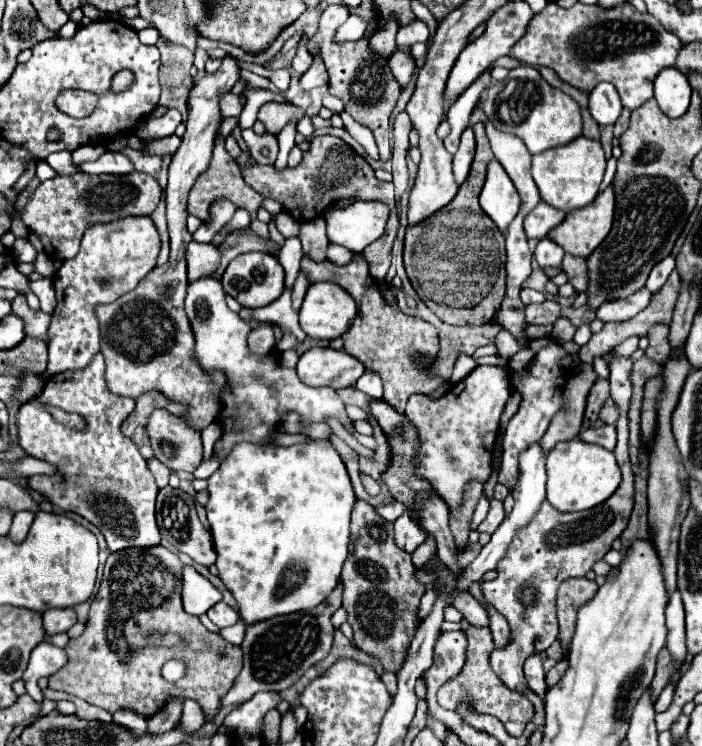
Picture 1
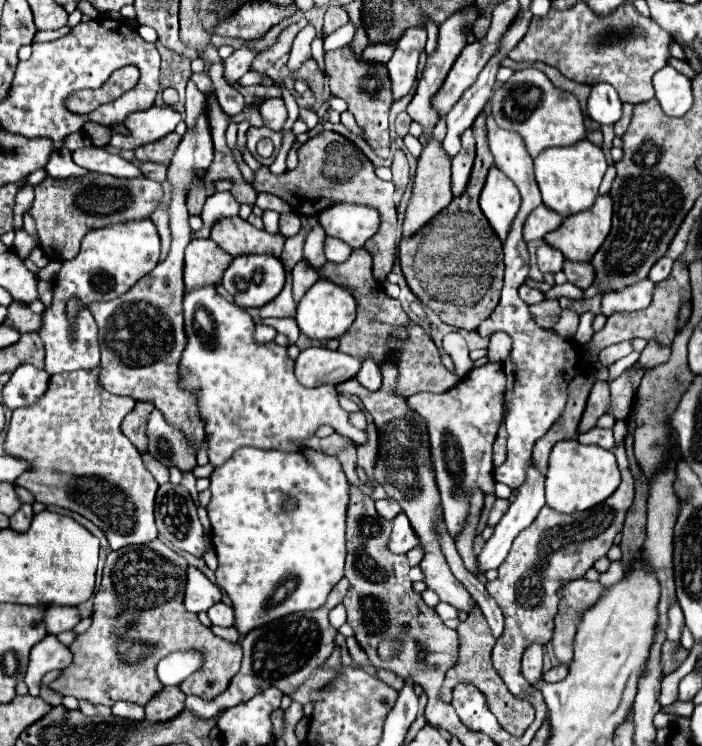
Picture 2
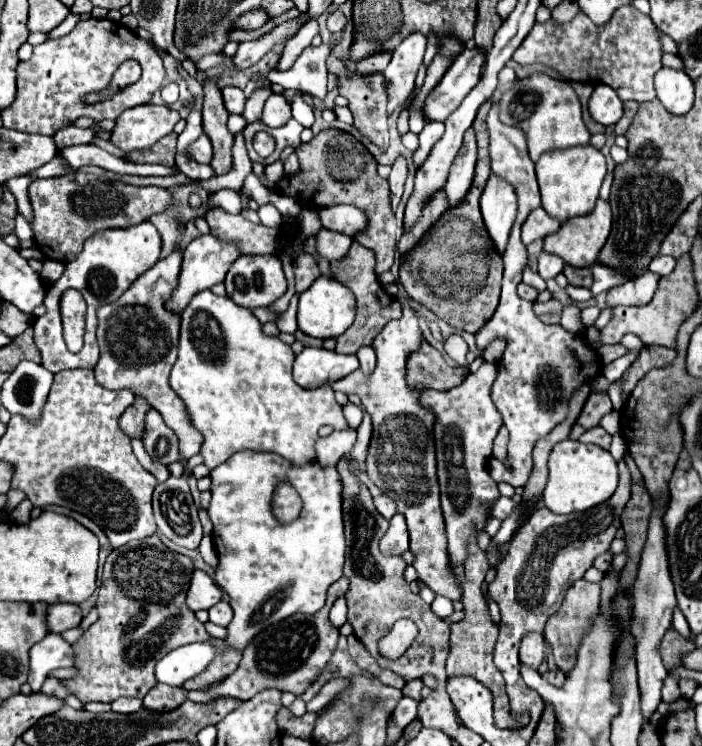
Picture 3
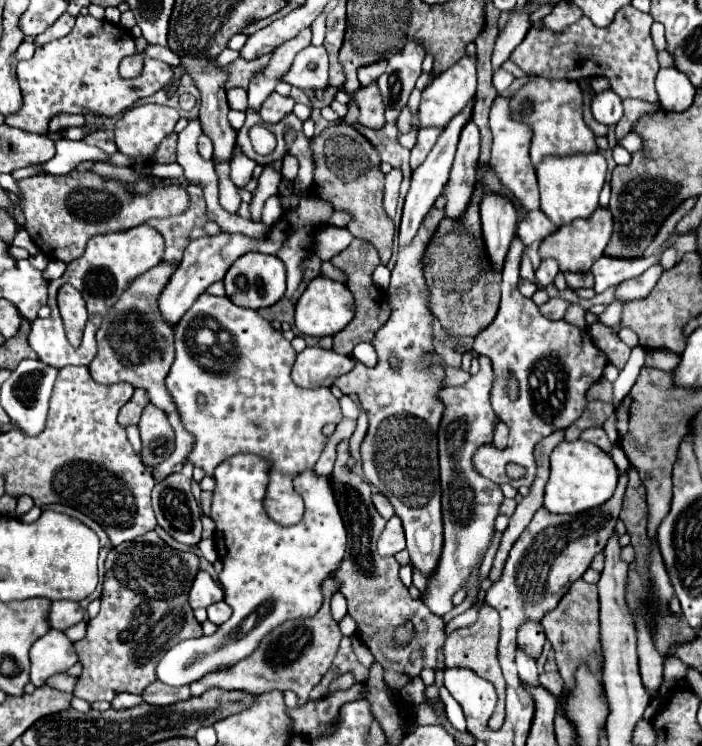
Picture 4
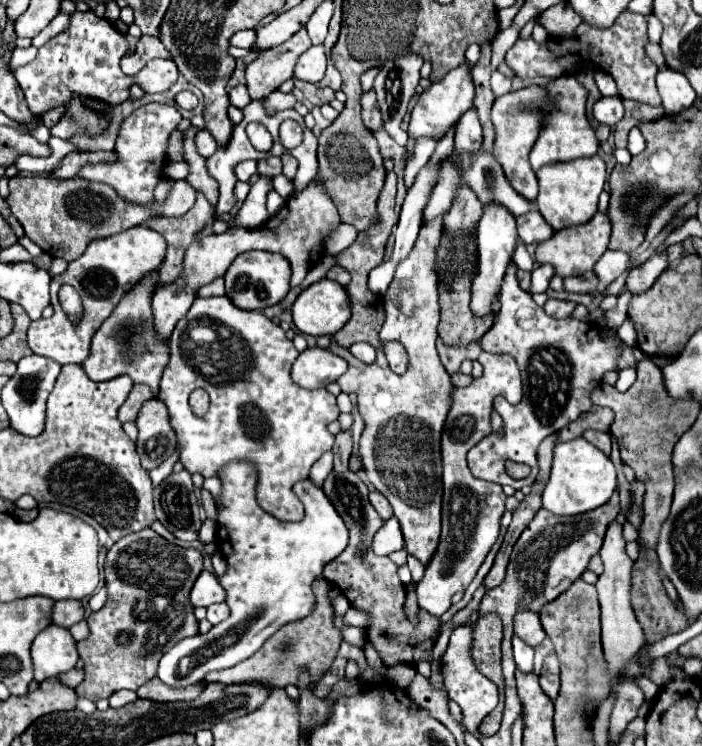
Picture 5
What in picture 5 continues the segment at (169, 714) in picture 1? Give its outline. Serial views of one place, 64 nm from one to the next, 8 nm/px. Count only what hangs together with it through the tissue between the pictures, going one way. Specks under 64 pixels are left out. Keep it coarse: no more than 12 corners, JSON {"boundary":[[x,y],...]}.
{"boundary":[[158,678],[138,688],[138,696],[156,702],[192,700],[202,686],[168,688]]}

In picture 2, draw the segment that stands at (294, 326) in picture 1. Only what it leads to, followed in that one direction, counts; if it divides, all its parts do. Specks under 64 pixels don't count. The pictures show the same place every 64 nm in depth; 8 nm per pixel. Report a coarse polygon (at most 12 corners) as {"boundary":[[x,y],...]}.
{"boundary":[[292,276],[278,298],[260,308],[262,318],[294,318]]}

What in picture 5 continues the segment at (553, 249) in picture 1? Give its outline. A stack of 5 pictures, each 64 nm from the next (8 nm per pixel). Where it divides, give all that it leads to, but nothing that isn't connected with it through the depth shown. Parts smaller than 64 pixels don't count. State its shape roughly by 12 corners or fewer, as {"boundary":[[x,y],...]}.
{"boundary":[[548,264],[532,272],[532,294],[546,292],[554,268]]}

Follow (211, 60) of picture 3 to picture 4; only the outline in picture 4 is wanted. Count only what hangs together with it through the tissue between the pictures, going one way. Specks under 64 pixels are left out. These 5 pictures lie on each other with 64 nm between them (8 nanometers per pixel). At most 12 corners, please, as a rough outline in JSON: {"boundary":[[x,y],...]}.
{"boundary":[[224,50],[214,58],[214,64],[224,68],[240,58],[240,52]]}

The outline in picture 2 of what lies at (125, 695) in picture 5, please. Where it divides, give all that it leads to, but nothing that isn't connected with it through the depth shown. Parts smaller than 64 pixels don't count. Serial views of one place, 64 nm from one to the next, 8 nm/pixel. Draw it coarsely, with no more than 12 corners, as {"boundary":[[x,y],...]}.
{"boundary":[[116,702],[112,714],[132,722],[144,720],[144,708]]}

